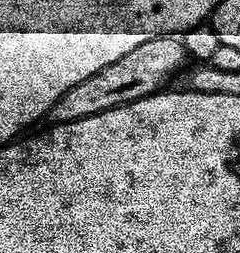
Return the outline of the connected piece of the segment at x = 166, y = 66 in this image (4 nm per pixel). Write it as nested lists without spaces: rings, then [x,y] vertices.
[[[162,34],[152,40],[144,40],[140,48],[132,48],[132,52],[120,56],[108,64],[108,68],[100,68],[96,76],[88,76],[88,80],[80,80],[56,100],[50,109],[48,118],[51,123],[84,120],[84,116],[96,116],[105,110],[122,106],[125,102],[140,100],[149,94],[159,93],[171,85],[174,77],[181,75],[187,69],[188,59],[181,37],[173,34]]]

